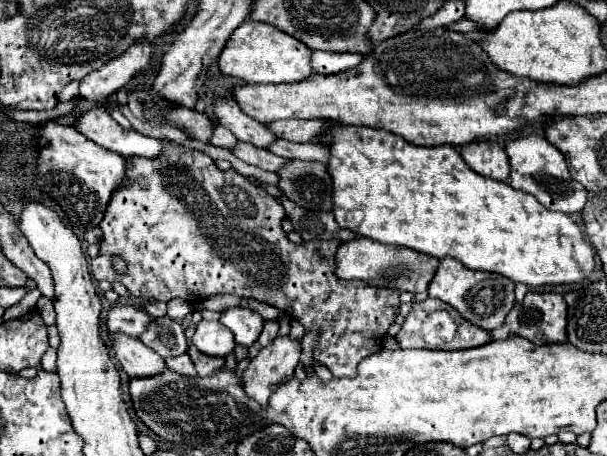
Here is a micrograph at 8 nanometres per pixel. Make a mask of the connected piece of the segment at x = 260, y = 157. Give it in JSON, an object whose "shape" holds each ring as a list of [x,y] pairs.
{"shape":[[[238,141],[238,145],[232,149],[232,153],[242,161],[256,165],[264,171],[272,171],[272,173],[278,173],[288,163],[284,157],[274,155],[268,149],[254,149],[254,147],[250,147],[248,143],[242,143],[242,141]]]}

